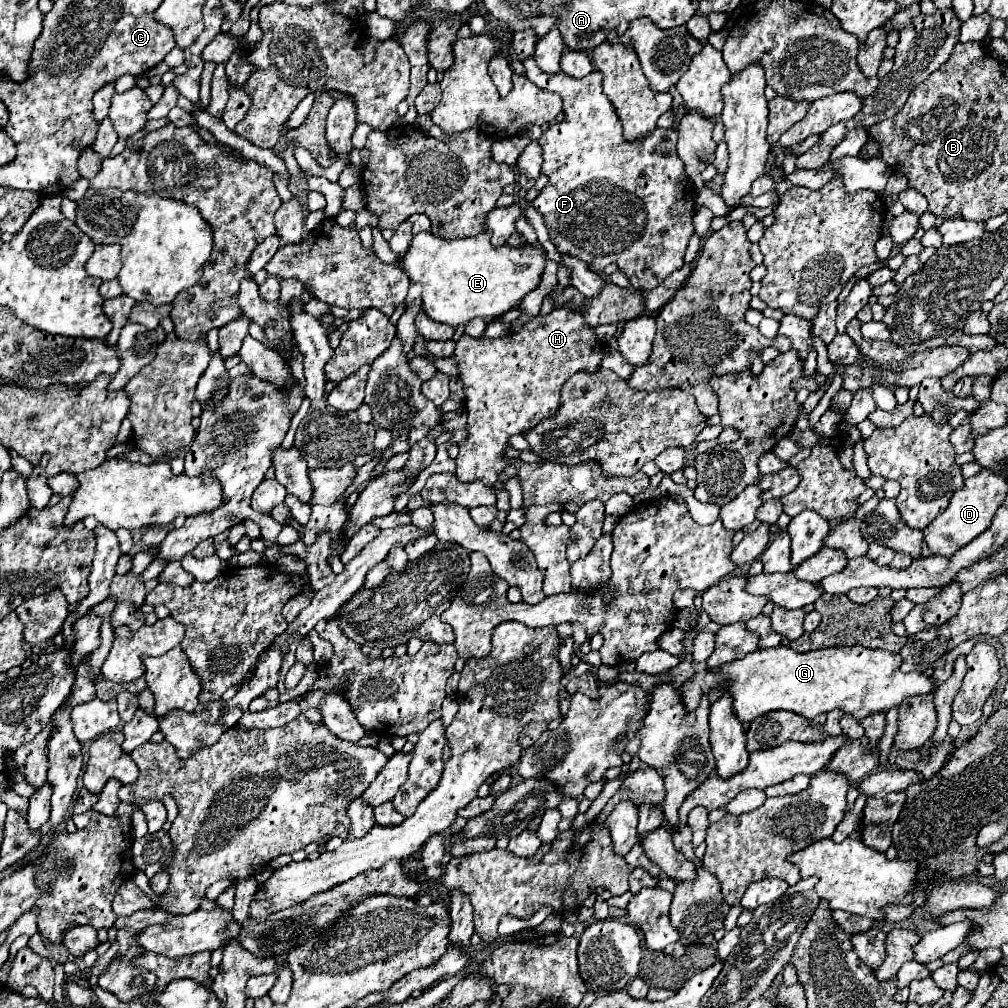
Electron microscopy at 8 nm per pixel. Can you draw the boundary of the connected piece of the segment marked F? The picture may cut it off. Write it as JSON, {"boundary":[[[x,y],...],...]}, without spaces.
{"boundary":[[[533,55],[523,59],[523,67],[525,75],[539,89],[549,89],[563,97],[565,121],[545,129],[539,139],[539,145],[543,147],[543,173],[549,177],[549,183],[533,201],[533,207],[545,219],[553,245],[559,253],[581,259],[593,271],[603,271],[609,263],[615,263],[635,289],[655,289],[673,271],[683,267],[683,255],[693,235],[695,187],[689,183],[683,161],[677,157],[677,131],[657,127],[655,133],[629,143],[623,139],[619,117],[603,93],[603,75],[599,71],[593,71],[583,79],[569,77],[563,71],[543,73],[535,65]]]}

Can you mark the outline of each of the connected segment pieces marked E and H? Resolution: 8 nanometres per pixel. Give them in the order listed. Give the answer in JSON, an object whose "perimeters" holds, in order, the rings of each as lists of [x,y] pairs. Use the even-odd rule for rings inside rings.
{"perimeters":[[[[419,233],[411,249],[401,257],[401,269],[413,283],[423,285],[423,311],[449,327],[467,325],[473,317],[501,317],[517,307],[523,297],[541,283],[545,271],[545,249],[525,243],[523,247],[491,245],[491,233],[447,241],[431,233]]],[[[553,309],[549,315],[537,315],[527,321],[519,331],[511,331],[497,339],[473,339],[463,335],[455,347],[455,359],[459,363],[459,381],[465,389],[465,413],[467,413],[467,437],[459,443],[457,455],[457,479],[473,481],[481,479],[493,485],[499,473],[505,469],[505,451],[509,447],[511,435],[525,435],[529,429],[537,427],[543,419],[557,413],[561,405],[561,387],[565,381],[579,373],[595,373],[601,369],[603,343],[597,339],[595,329],[587,325],[583,313],[573,309]]]]}

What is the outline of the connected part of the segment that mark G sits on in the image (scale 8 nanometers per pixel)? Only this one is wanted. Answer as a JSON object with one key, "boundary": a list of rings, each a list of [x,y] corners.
{"boundary":[[[779,645],[773,649],[759,649],[731,665],[723,665],[715,671],[707,669],[703,673],[693,675],[679,691],[679,699],[685,707],[687,713],[693,713],[701,699],[707,697],[709,703],[715,703],[727,689],[729,697],[733,699],[733,713],[741,723],[751,723],[759,715],[769,713],[769,711],[793,711],[805,719],[815,719],[821,713],[829,713],[833,709],[841,709],[845,713],[855,715],[857,719],[863,719],[871,713],[877,711],[889,711],[897,707],[905,697],[911,695],[923,695],[933,691],[933,679],[913,671],[913,673],[903,673],[899,669],[901,657],[895,653],[883,653],[879,649],[867,649],[867,647],[831,647],[831,649],[819,649],[819,651],[807,651],[807,653],[797,653],[791,647]]]}

